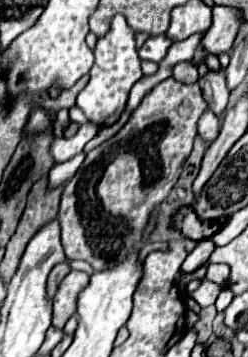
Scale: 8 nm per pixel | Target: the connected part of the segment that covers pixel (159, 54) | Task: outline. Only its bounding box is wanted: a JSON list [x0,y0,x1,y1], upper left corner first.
[140,35,172,63]

